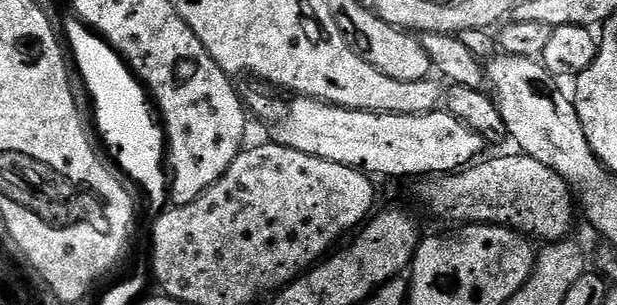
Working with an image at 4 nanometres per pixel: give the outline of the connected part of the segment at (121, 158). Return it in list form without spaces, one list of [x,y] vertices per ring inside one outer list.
[[[95,41],[99,42],[87,42],[80,48],[79,70],[95,101],[95,122],[99,125],[99,134],[108,152],[115,157],[114,165],[119,165],[137,185],[143,186],[153,205],[166,207],[169,178],[165,173],[165,134],[153,113],[148,91],[106,41]]]

